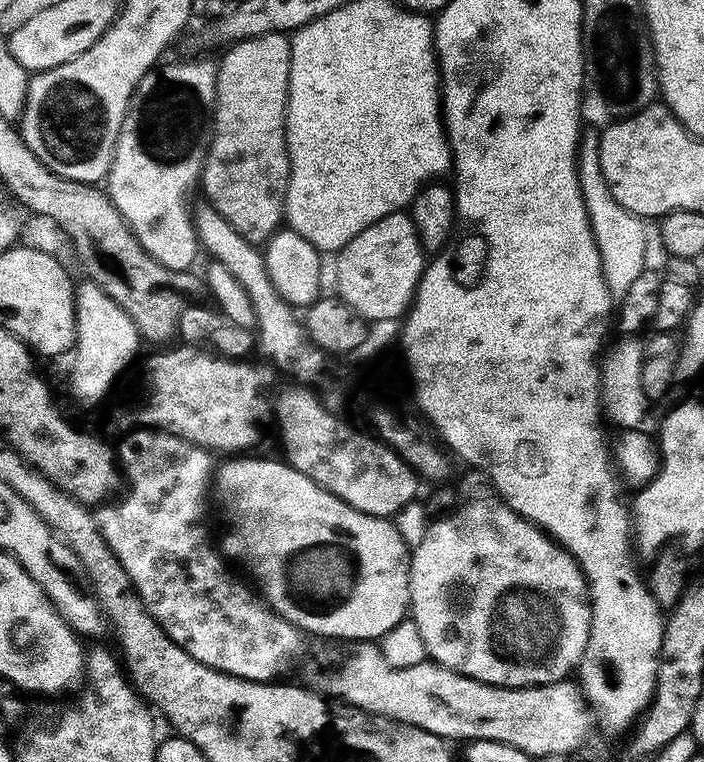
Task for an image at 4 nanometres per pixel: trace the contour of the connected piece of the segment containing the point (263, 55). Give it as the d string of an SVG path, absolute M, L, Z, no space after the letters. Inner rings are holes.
M271 32L261 36L251 36L245 40L237 40L231 45L232 48L224 57L219 57L216 70L216 115L212 121L212 144L208 148L208 159L204 162L202 173L202 185L207 203L213 204L217 210L242 234L251 244L260 246L268 241L281 227L284 215L284 195L288 192L288 175L292 167L288 157L288 139L284 129L288 123L288 83L290 82L290 70L292 69L292 41L283 32Z

